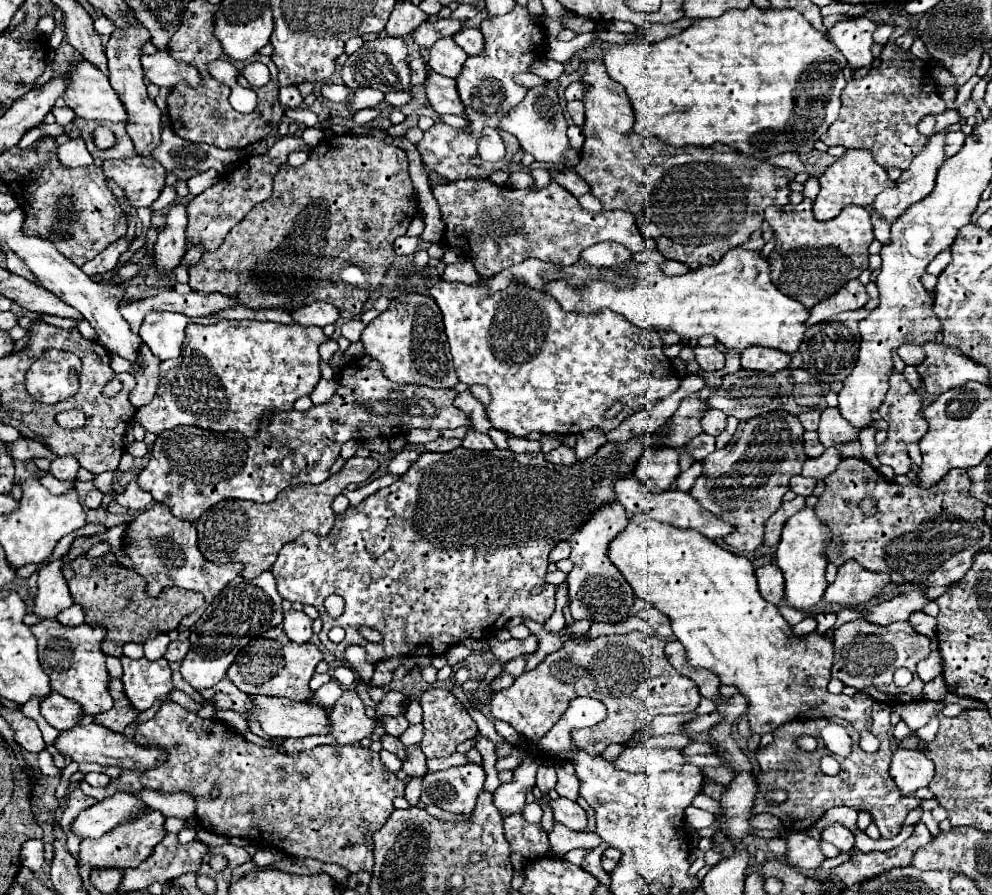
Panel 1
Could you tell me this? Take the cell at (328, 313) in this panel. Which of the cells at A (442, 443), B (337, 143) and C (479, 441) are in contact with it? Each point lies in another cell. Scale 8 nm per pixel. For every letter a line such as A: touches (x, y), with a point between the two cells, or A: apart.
A: apart
B: touches (318, 300)
C: apart

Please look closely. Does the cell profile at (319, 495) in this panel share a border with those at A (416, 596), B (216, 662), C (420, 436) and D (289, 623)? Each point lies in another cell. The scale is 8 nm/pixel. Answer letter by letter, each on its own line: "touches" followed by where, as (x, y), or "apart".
A: touches (299, 536)
B: touches (255, 577)
C: apart
D: apart

